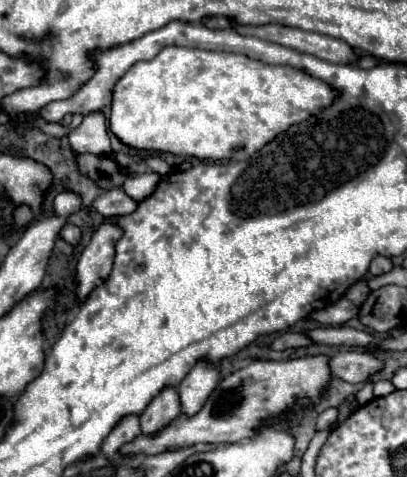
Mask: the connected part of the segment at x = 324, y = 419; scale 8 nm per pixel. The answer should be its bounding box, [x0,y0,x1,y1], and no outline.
[316,409,338,431]

